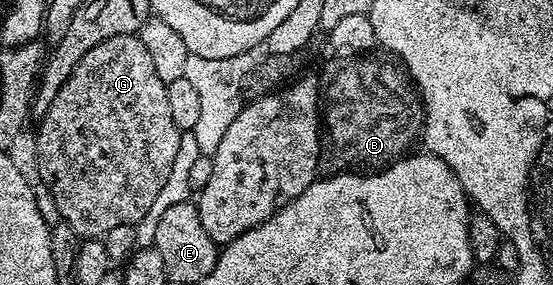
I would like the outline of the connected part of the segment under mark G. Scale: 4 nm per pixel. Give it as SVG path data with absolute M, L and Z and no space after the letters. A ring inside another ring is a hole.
M127 33L118 35L114 39L106 39L102 43L98 43L98 47L86 51L86 55L82 55L78 67L74 67L74 71L70 71L66 83L62 83L58 95L54 95L54 103L50 103L50 107L44 112L43 117L39 118L40 134L36 137L36 169L40 172L38 181L39 184L47 187L50 195L54 195L54 203L58 203L60 219L75 231L77 237L100 239L114 227L135 226L146 215L146 211L150 211L154 198L157 197L158 191L162 191L166 179L170 179L170 171L174 167L174 159L178 155L178 143L182 130L176 126L174 118L170 115L170 103L166 99L167 90L168 86L164 84L164 81L158 79L158 71L154 71L154 63L150 60L146 47L142 47L140 36Z

